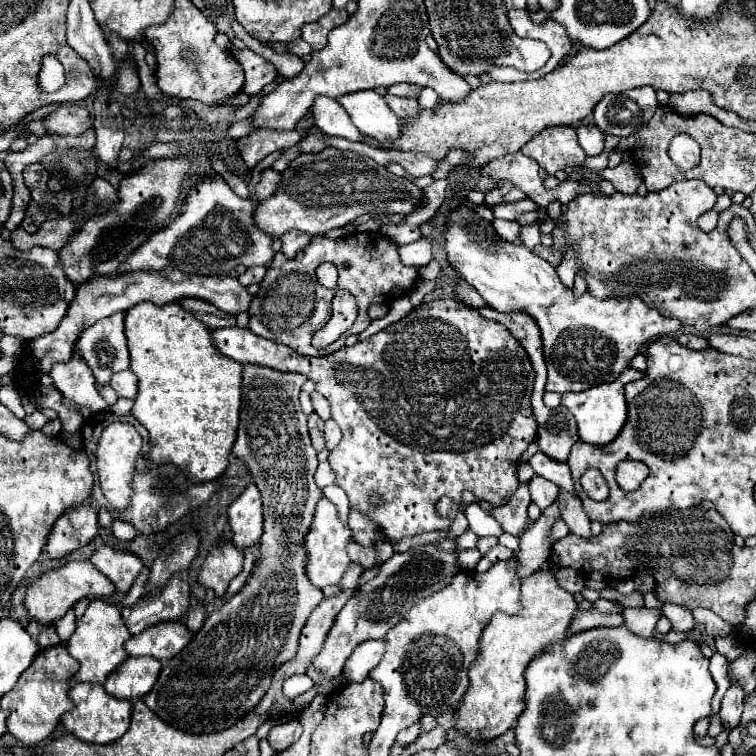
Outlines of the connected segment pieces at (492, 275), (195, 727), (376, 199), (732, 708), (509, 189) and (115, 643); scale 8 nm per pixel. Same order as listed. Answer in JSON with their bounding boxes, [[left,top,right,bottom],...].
[[443,205,681,391],[143,365,323,733],[255,147,423,237],[721,683,745,729],[503,181,525,201],[65,599,129,687]]

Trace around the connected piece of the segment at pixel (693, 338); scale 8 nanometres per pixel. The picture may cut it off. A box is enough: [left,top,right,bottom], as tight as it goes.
[677,333,707,349]

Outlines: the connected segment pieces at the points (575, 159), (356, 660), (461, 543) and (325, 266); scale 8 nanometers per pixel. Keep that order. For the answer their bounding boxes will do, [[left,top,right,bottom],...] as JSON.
[[521,127,585,175],[343,639,385,683],[457,529,479,551],[316,263,338,289]]

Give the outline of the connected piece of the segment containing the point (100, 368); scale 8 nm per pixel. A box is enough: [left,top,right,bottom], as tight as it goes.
[77,311,130,385]

